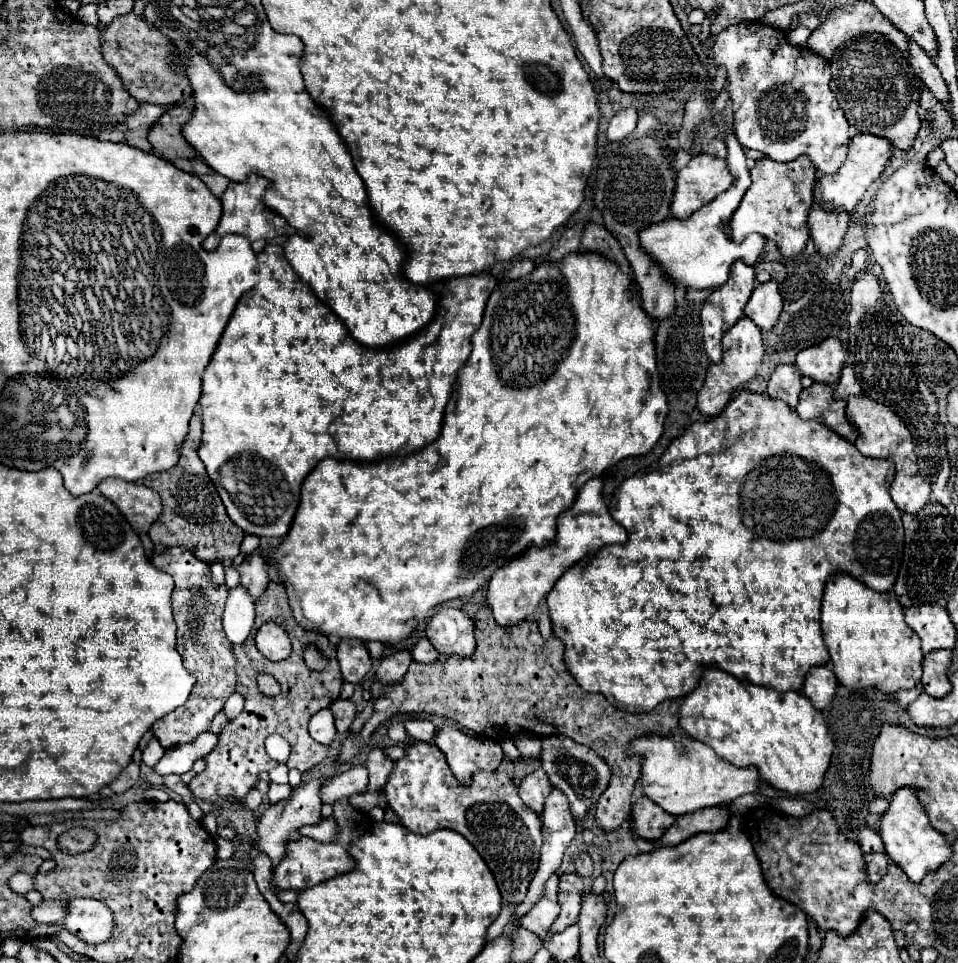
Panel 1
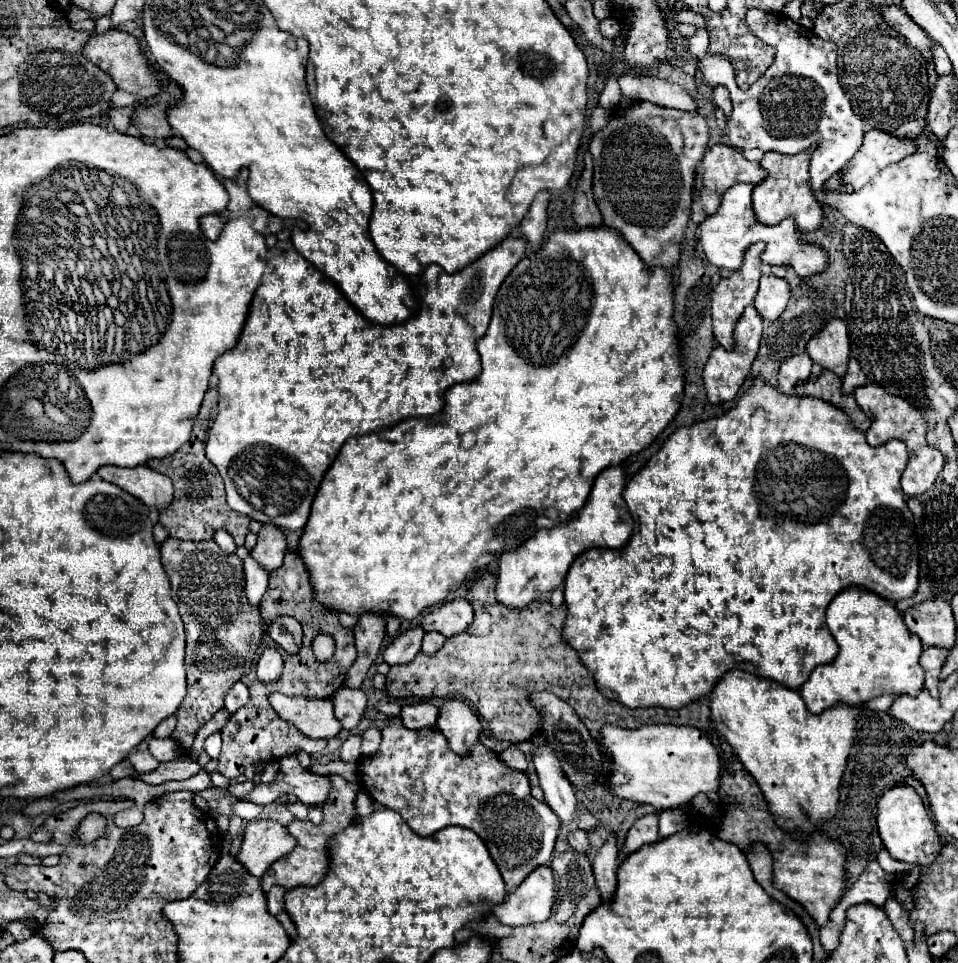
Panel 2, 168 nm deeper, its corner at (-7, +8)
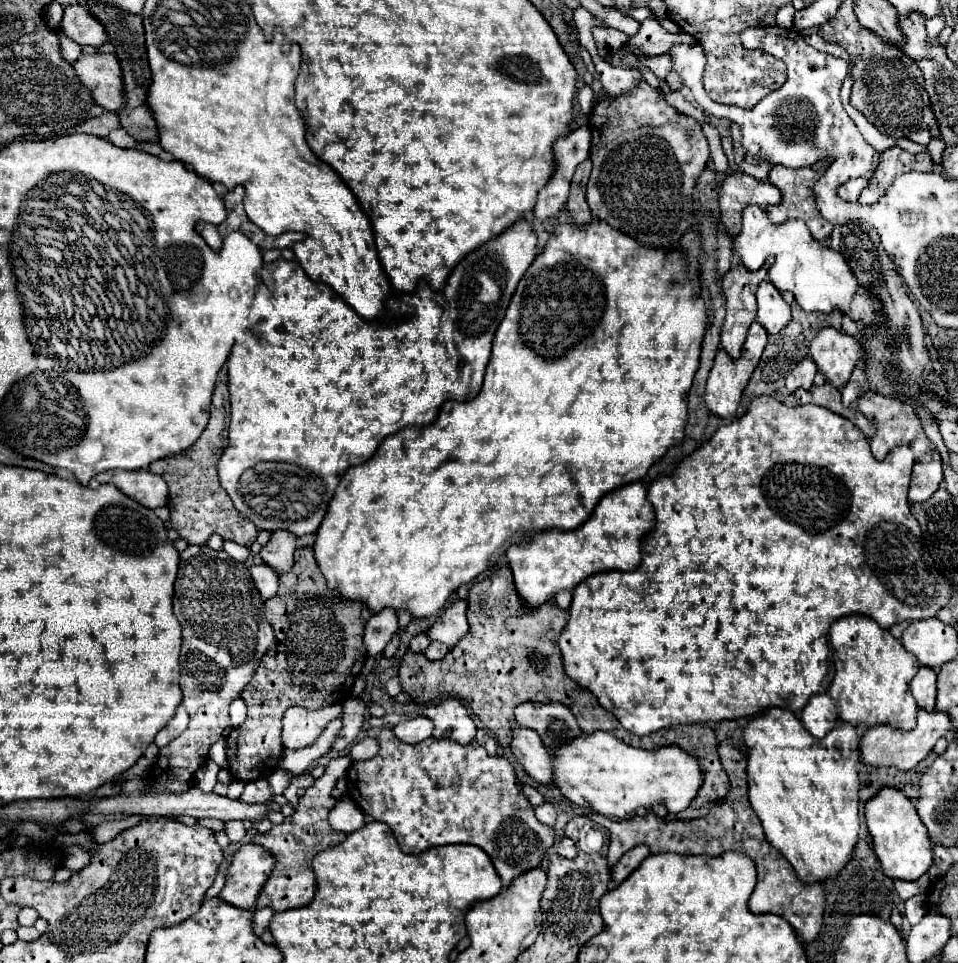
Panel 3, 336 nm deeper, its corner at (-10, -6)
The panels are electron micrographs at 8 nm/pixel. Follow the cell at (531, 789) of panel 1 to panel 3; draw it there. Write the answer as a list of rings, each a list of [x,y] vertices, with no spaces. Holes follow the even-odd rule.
[[[549,802],[539,804],[539,806],[535,808],[535,814],[537,814],[537,820],[539,820],[539,822],[549,824],[549,826],[553,826],[553,824],[555,824],[557,814],[555,814],[555,806],[553,806],[553,804],[549,804]]]

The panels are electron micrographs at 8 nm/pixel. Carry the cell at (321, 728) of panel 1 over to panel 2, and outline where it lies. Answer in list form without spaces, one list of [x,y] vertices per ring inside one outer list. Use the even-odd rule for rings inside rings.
[[[272,694],[270,704],[282,720],[294,724],[308,738],[330,740],[342,730],[328,698],[318,700],[308,696]]]

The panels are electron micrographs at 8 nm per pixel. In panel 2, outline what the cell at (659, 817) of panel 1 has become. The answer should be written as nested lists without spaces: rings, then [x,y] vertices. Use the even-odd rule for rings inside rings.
[[[650,814],[650,816],[644,816],[634,822],[634,826],[630,828],[630,832],[626,836],[622,852],[632,854],[638,848],[642,848],[644,844],[652,844],[656,840],[658,840],[658,816]]]

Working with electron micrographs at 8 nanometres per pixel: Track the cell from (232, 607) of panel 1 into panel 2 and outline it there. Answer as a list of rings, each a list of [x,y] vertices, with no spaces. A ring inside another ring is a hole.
[[[248,556],[244,560],[244,574],[246,574],[246,596],[254,606],[258,606],[262,594],[268,588],[268,572],[252,556]]]

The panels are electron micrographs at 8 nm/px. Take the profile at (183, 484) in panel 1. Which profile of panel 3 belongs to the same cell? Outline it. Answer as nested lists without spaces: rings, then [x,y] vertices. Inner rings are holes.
[[[225,372],[219,374],[215,392],[213,392],[213,402],[209,410],[209,424],[199,436],[199,440],[187,448],[179,456],[169,456],[163,460],[157,460],[149,466],[151,472],[159,474],[167,486],[169,486],[169,512],[171,512],[171,526],[177,530],[179,538],[187,540],[187,544],[207,544],[209,536],[219,534],[225,540],[233,540],[241,546],[251,546],[257,540],[257,528],[253,522],[243,518],[227,496],[227,492],[221,488],[219,478],[217,478],[217,460],[227,446],[225,442],[225,422],[227,422],[227,376]]]

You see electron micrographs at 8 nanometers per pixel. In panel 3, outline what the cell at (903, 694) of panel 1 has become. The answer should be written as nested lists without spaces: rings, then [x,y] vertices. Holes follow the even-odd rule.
[[[767,708],[763,714],[753,716],[747,720],[745,728],[743,728],[743,740],[747,746],[747,784],[749,784],[749,802],[751,808],[755,810],[757,818],[761,820],[763,828],[765,828],[765,836],[771,842],[771,846],[775,846],[795,868],[797,876],[803,882],[817,882],[817,880],[827,880],[831,876],[835,876],[851,858],[853,848],[857,844],[857,834],[859,834],[859,816],[857,816],[857,806],[859,806],[859,742],[863,736],[865,728],[861,726],[853,726],[853,724],[841,724],[839,728],[831,730],[823,740],[811,738],[811,734],[805,730],[805,726],[801,724],[801,720],[785,708]]]

